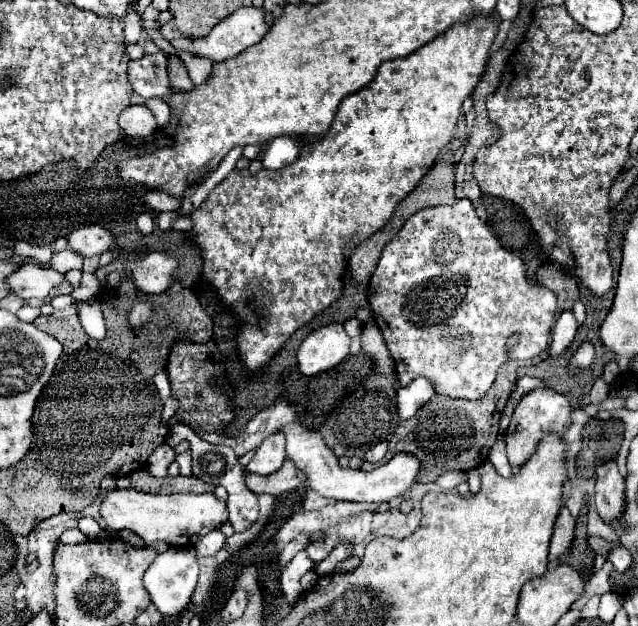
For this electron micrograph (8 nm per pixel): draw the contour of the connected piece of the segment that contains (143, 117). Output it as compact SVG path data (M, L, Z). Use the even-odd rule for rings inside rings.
M133 103L125 107L119 117L119 125L129 137L147 137L157 129L157 121L145 103Z

